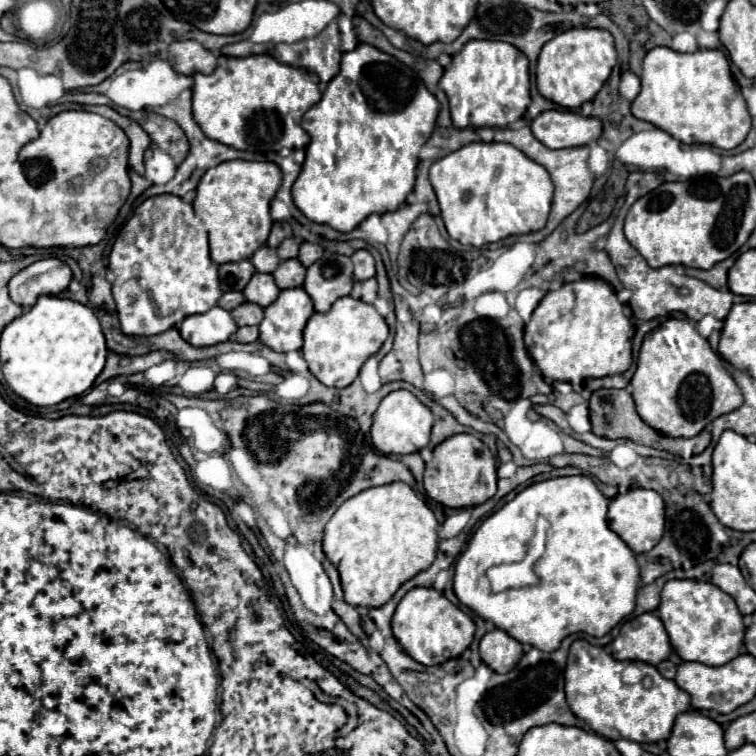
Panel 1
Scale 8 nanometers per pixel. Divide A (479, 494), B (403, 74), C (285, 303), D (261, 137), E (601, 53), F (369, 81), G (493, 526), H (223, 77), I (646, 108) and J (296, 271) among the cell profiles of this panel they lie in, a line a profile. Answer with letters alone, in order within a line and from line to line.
A
B F
C
D H
E
G
I
J

